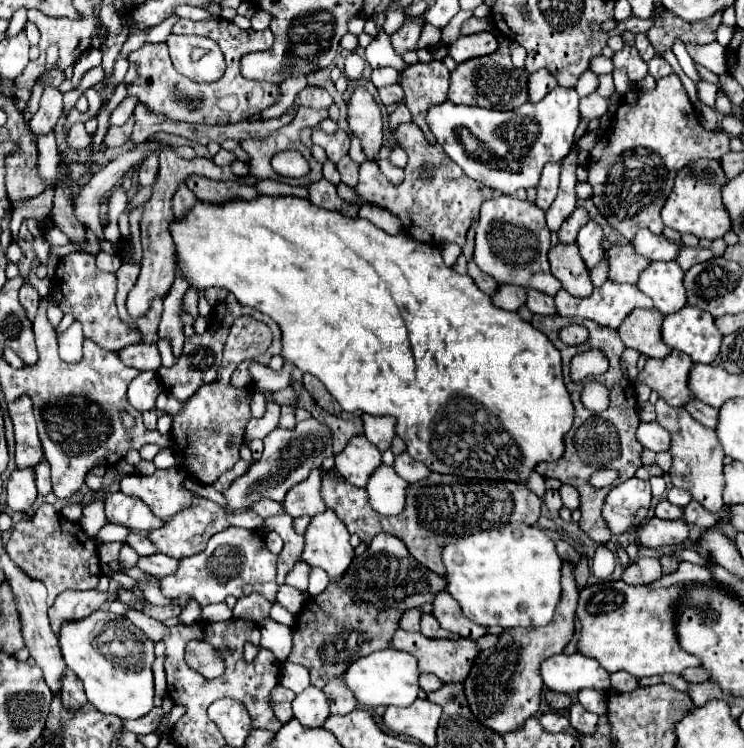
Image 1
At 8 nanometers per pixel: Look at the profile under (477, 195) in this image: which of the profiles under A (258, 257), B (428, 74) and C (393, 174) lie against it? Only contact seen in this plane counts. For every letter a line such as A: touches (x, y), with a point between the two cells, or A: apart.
A: touches (419, 240)
B: touches (423, 134)
C: touches (387, 178)

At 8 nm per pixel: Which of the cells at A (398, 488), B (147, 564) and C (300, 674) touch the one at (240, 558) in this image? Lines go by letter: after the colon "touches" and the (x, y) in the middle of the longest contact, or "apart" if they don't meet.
A: apart
B: touches (172, 573)
C: apart

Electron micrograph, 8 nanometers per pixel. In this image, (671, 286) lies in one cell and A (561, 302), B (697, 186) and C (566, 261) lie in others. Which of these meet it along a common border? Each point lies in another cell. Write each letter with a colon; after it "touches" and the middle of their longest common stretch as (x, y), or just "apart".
A: touches (645, 294)
B: apart
C: apart

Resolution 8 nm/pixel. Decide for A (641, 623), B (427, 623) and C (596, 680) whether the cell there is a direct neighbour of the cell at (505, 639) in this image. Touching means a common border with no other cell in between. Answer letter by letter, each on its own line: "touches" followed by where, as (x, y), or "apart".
A: touches (575, 610)
B: apart
C: touches (539, 667)

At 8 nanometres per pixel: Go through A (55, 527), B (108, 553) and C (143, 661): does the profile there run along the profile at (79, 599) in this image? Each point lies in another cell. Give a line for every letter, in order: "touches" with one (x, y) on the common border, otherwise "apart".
A: touches (68, 592)
B: apart
C: touches (77, 619)

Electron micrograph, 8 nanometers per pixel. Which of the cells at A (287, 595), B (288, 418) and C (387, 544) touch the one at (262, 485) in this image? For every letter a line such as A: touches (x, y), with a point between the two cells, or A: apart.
A: apart
B: touches (288, 428)
C: apart

